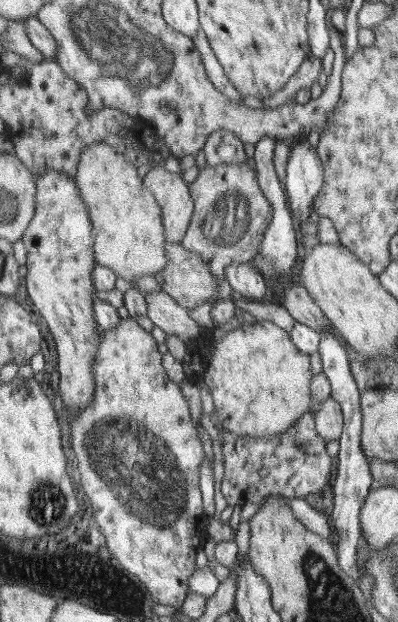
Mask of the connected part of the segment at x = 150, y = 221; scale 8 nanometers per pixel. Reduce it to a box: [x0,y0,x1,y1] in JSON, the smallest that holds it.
[75,148,167,280]

